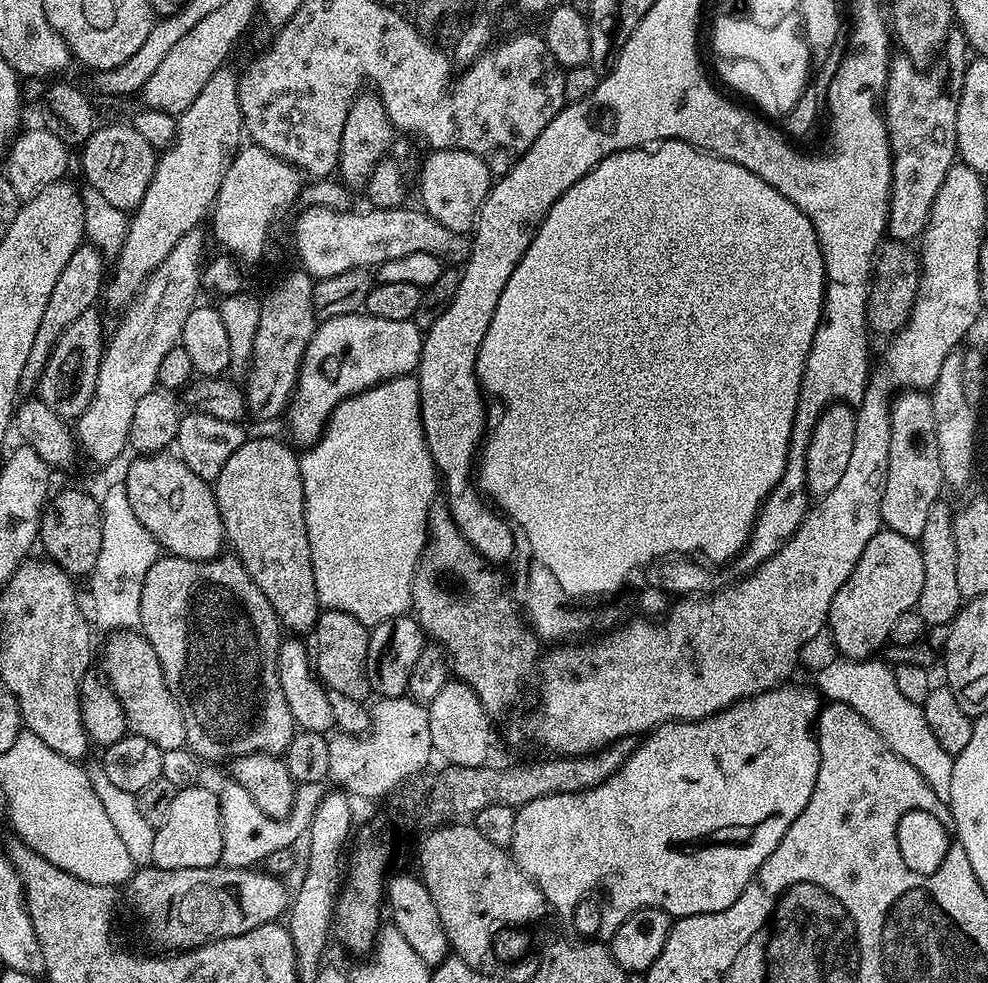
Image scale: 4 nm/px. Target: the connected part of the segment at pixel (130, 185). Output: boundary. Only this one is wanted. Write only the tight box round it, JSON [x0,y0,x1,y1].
[80,123,158,214]

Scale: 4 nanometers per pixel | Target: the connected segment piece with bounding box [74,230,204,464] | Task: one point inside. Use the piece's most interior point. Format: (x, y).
(152, 325)

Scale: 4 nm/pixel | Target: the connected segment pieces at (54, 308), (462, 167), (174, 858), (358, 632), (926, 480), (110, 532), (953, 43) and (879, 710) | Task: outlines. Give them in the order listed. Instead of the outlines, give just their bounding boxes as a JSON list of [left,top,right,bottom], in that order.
[[20,242,106,392],[420,148,494,234],[151,786,222,868],[314,608,373,702],[880,390,945,541],[90,482,158,630],[882,30,970,242],[814,658,954,802]]

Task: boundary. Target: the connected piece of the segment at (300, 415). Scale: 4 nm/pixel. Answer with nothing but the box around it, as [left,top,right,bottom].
[286,310,424,446]

